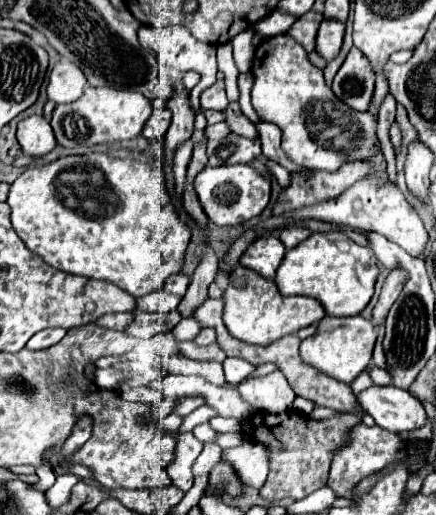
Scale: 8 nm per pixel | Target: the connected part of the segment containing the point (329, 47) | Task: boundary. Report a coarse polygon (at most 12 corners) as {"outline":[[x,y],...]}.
{"outline":[[324,18],[316,52],[324,60],[338,56],[344,24]]}

